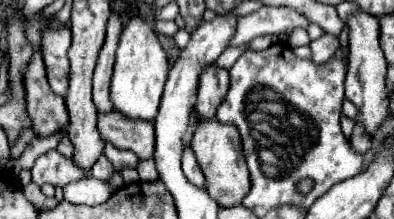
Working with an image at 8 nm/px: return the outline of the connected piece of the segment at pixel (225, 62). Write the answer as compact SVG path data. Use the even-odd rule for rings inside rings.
M236 46L236 48L226 48L220 56L218 56L218 60L216 60L216 64L218 64L218 68L224 68L224 70L230 70L232 66L234 66L234 62L240 58L240 54L244 52L246 48L244 46Z

